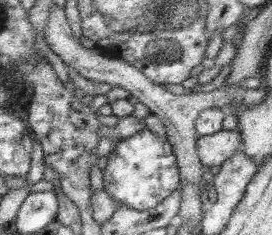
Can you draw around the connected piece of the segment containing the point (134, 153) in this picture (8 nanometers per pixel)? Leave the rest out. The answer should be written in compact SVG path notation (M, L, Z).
M148 128L132 137L120 138L110 158L104 174L104 189L114 201L128 208L147 211L165 202L180 185L181 172L176 150L166 136L158 136Z

